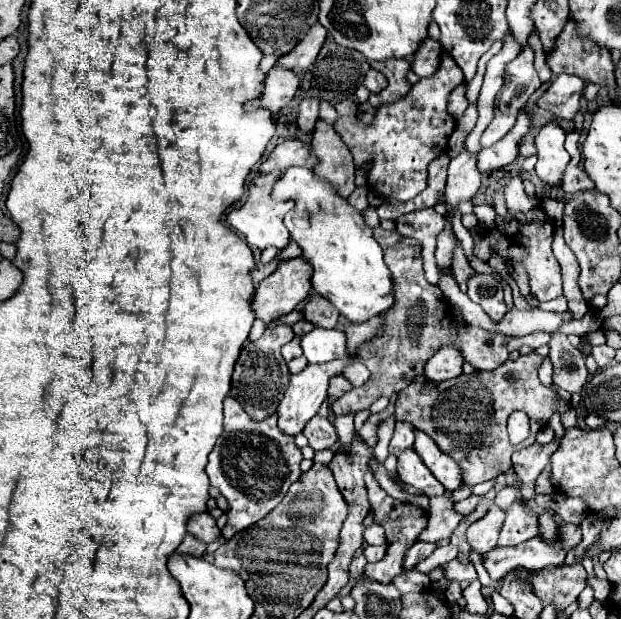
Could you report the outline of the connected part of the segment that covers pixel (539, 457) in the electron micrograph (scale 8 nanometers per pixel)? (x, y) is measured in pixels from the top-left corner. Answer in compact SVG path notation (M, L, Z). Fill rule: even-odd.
M554 414L550 418L550 426L556 430L556 440L542 446L538 442L534 442L530 448L524 448L520 452L516 452L512 456L512 466L514 466L514 472L516 476L520 478L522 482L521 494L522 502L528 504L533 510L537 510L536 503L533 501L532 496L535 492L535 480L538 478L538 472L542 472L542 468L550 462L550 454L554 452L554 448L558 446L560 442L560 434L562 434L562 424L560 424L560 416Z

